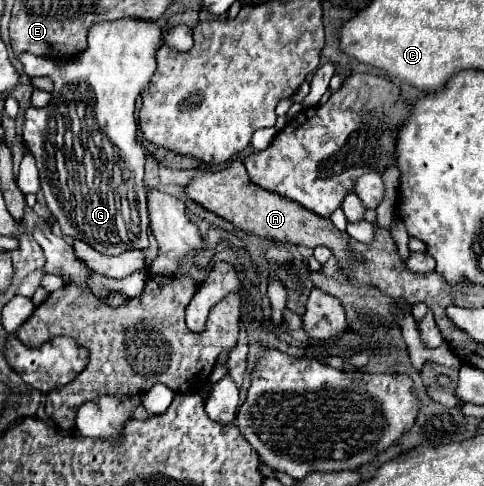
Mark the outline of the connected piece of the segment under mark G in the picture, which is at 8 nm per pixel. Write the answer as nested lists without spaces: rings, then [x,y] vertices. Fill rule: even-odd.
[[[122,18],[122,20],[116,20],[116,22],[98,22],[96,26],[92,26],[92,30],[88,30],[88,48],[84,50],[84,54],[76,56],[66,68],[58,68],[58,66],[54,66],[54,62],[50,58],[40,58],[40,56],[34,56],[34,54],[20,54],[20,58],[16,58],[22,64],[24,74],[28,74],[28,76],[50,76],[54,80],[54,90],[52,90],[50,104],[44,106],[44,108],[32,108],[30,106],[26,110],[24,134],[22,134],[22,140],[28,144],[30,152],[36,156],[44,200],[48,202],[48,206],[50,206],[50,210],[52,210],[54,218],[58,220],[64,234],[74,236],[74,238],[86,242],[88,246],[92,246],[92,248],[96,248],[104,254],[120,254],[120,252],[132,250],[132,248],[138,248],[138,250],[148,248],[148,206],[146,206],[148,200],[146,200],[146,188],[142,184],[146,154],[136,144],[134,108],[136,108],[136,98],[150,86],[150,80],[156,72],[156,50],[162,44],[162,36],[164,36],[162,22],[140,22],[138,18]]]

